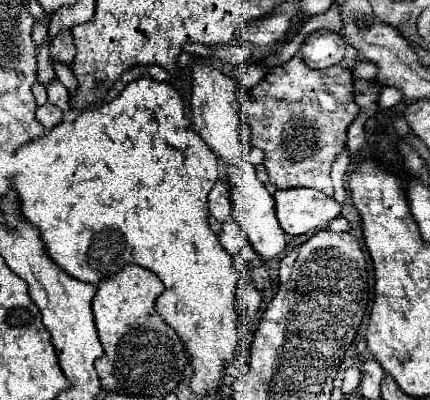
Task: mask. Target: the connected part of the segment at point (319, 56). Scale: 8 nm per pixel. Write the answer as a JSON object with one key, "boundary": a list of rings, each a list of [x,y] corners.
{"boundary":[[[320,29],[306,37],[300,53],[302,53],[304,63],[308,63],[308,67],[326,69],[326,67],[338,65],[344,59],[346,41],[342,39],[340,33]]]}

